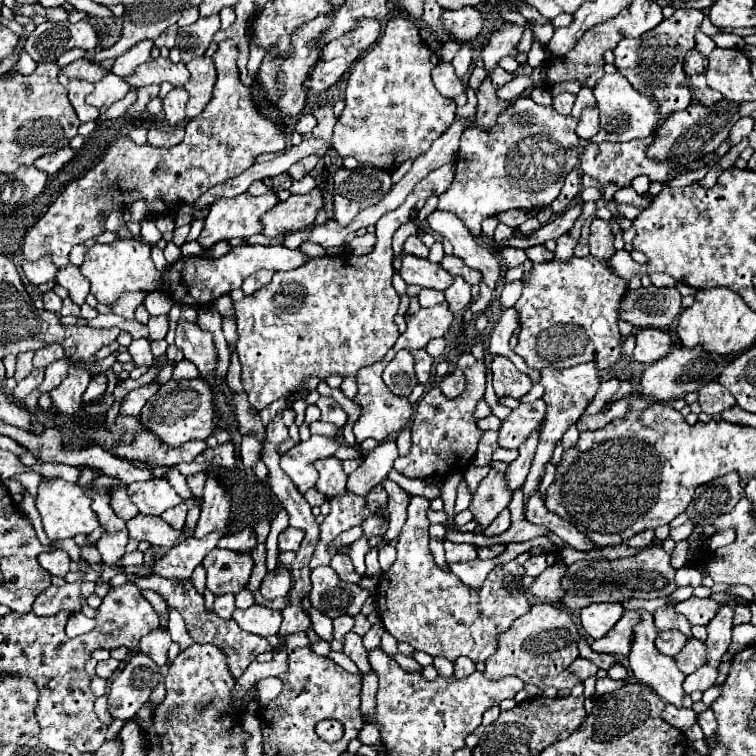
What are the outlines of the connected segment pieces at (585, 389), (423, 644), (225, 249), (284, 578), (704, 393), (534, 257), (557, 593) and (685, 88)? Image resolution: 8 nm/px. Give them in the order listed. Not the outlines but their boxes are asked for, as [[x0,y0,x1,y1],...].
[[523,362,599,500],[377,496,531,662],[201,240,231,258],[261,568,291,600],[697,382,735,416],[526,245,554,264],[529,566,567,602],[613,8,705,118]]

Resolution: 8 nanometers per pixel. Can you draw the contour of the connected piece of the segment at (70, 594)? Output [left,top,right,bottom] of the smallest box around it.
[33,557,89,616]

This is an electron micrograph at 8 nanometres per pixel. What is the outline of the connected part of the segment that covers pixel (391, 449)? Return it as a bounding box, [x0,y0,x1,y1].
[347,440,397,496]

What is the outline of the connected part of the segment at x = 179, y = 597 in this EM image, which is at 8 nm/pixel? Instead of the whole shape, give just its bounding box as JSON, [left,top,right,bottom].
[135,574,271,678]

